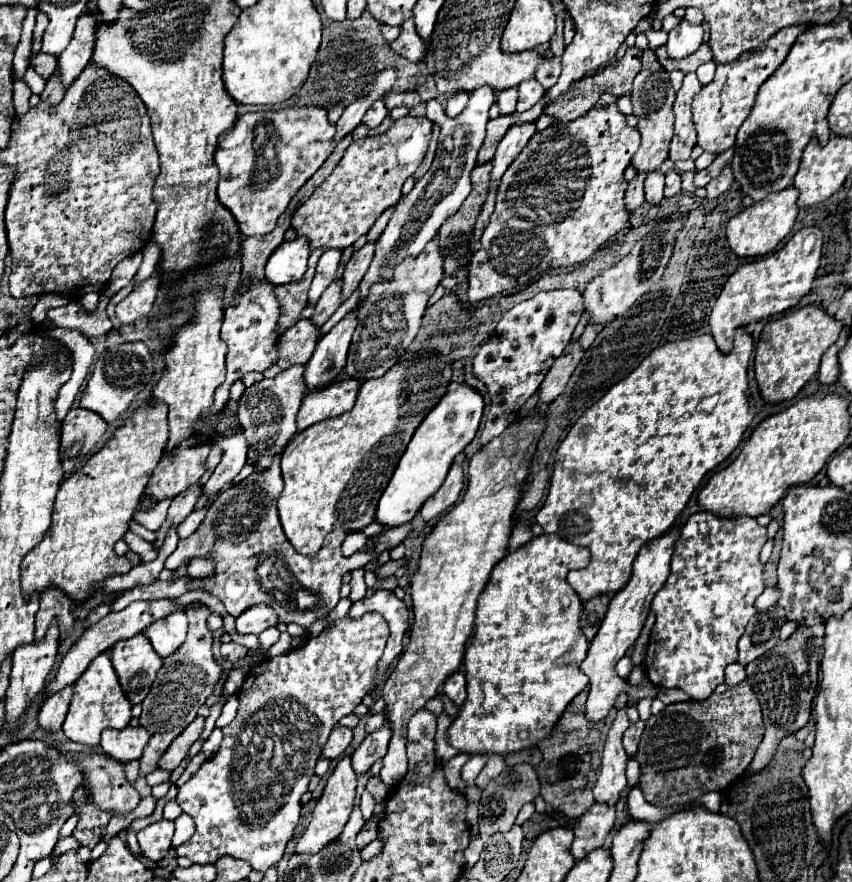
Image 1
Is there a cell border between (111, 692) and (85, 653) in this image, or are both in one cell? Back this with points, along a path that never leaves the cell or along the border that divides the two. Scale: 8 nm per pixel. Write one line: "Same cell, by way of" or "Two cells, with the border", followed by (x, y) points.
Two cells, with the border (74, 683), (86, 671), (90, 662), (96, 659), (98, 654), (110, 651)

